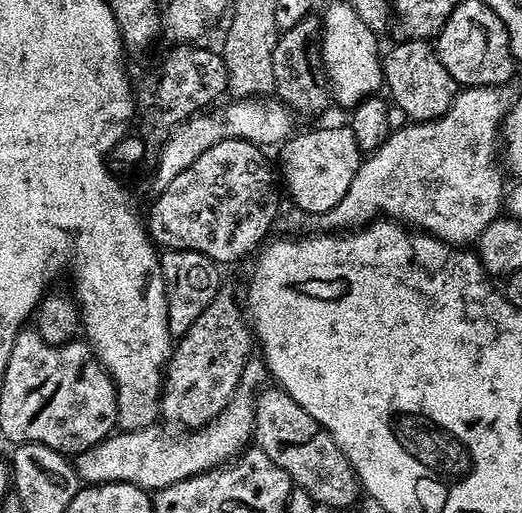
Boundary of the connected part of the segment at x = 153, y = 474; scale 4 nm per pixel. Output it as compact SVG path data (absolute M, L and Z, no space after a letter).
M258 356L251 357L242 373L238 393L204 428L191 429L187 433L190 435L186 442L170 434L161 434L158 428L111 433L103 442L96 443L73 459L79 479L86 484L127 482L144 491L153 492L180 480L205 475L205 470L214 470L224 465L229 458L237 459L251 445L254 437L254 393L267 378L265 361Z

